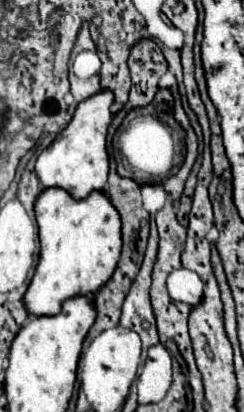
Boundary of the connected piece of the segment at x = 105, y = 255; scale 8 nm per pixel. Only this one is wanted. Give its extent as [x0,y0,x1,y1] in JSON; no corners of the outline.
[23,189,121,315]

